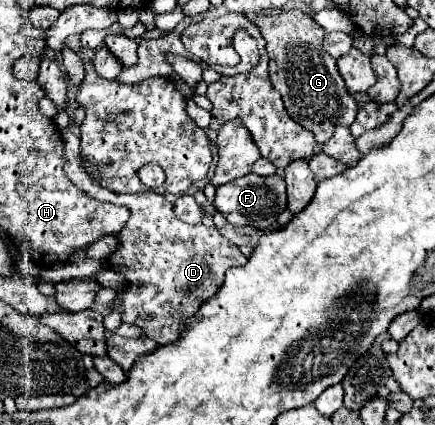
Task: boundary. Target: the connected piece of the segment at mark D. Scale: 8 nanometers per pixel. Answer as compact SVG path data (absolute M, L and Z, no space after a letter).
M66 128L62 132L68 160L66 176L88 196L130 208L128 226L118 234L122 244L106 260L112 270L124 274L126 284L130 286L118 292L118 298L124 302L122 320L140 326L146 336L158 344L172 344L182 334L186 320L198 312L204 300L218 292L226 270L244 266L248 258L238 250L238 246L228 242L218 228L206 228L202 224L188 226L174 218L174 202L164 194L114 194L114 190L98 186L94 174L88 172L82 162L80 138L74 132L74 128Z

